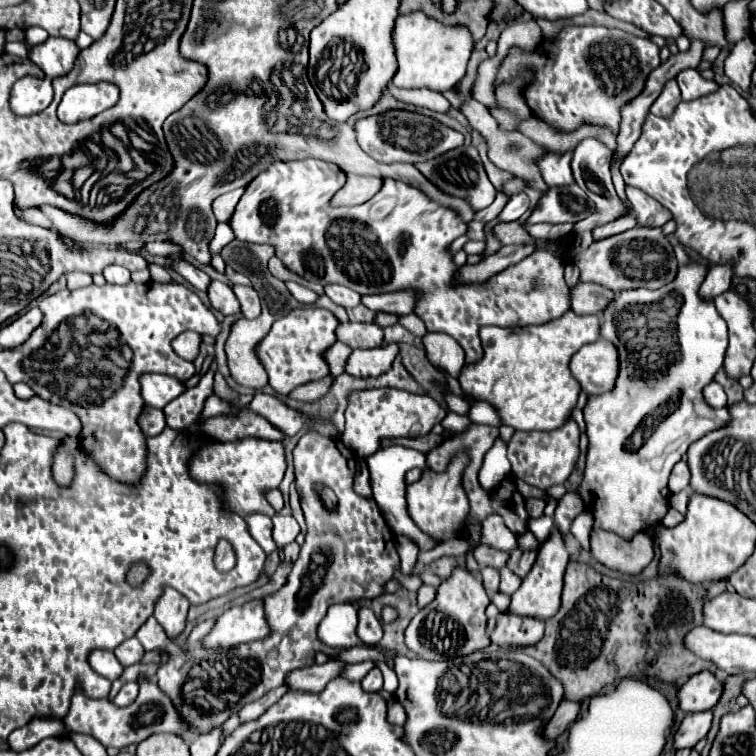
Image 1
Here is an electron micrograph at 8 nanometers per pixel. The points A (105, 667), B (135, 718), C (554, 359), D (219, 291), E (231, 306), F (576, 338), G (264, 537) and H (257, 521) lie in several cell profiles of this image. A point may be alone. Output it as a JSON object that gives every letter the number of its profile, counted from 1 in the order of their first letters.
{"A":1,"B":2,"C":3,"D":4,"E":4,"F":3,"G":5,"H":5}

